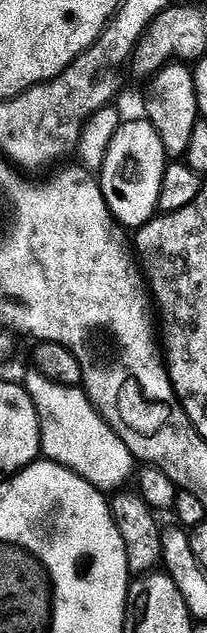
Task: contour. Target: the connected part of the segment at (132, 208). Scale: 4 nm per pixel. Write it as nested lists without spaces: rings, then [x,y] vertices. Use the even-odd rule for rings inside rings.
[[[123,120],[108,147],[106,161],[100,170],[102,194],[108,203],[110,214],[123,230],[137,231],[154,220],[159,208],[162,183],[167,180],[167,164],[164,143],[160,143],[160,135],[150,121]]]

